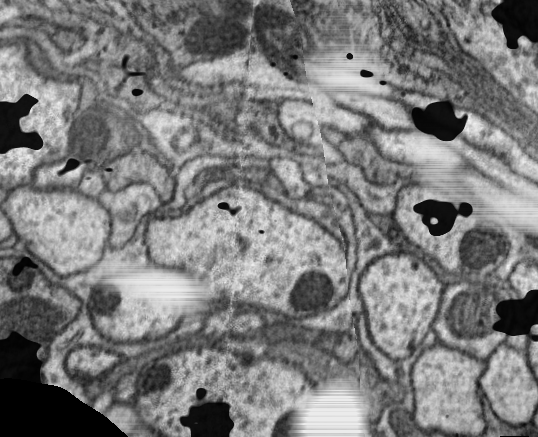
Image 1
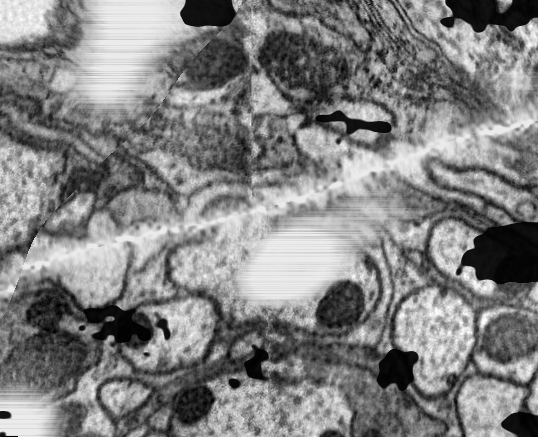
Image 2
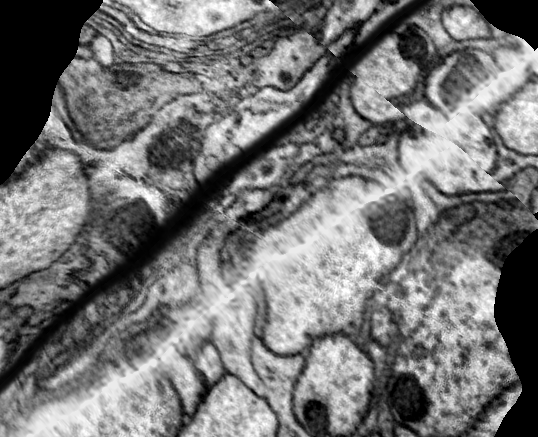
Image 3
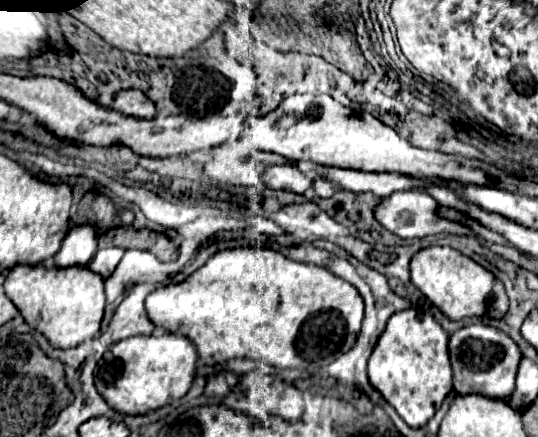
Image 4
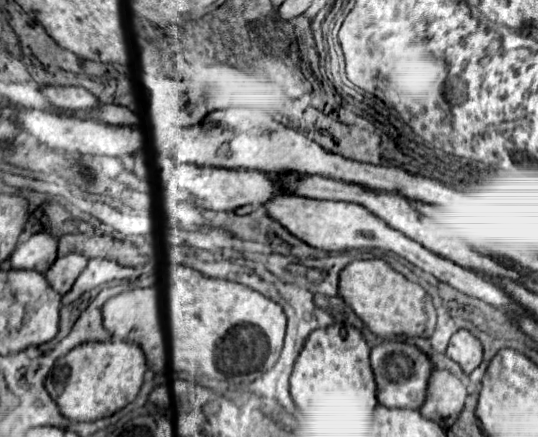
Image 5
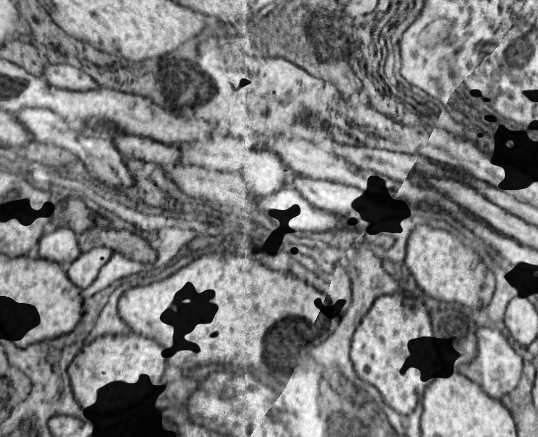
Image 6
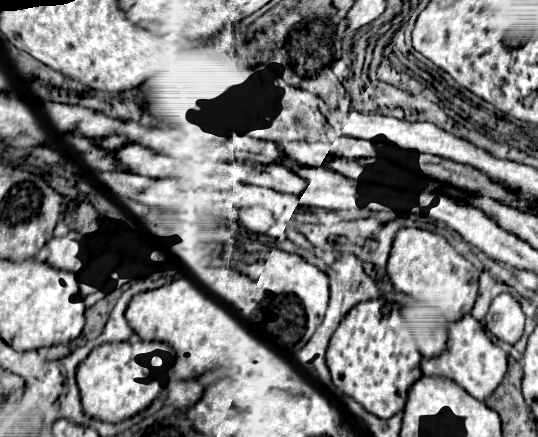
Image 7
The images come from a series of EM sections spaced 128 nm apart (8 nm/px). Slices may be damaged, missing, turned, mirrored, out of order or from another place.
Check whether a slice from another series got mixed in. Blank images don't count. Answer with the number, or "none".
none

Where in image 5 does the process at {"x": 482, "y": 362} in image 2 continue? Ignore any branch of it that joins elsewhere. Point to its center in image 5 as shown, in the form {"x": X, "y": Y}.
{"x": 403, "y": 371}

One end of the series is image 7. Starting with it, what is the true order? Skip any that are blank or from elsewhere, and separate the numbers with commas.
7, 6, 5, 4, 3, 2, 1

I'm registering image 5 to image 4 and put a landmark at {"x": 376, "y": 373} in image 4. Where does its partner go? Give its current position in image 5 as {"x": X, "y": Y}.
{"x": 305, "y": 385}

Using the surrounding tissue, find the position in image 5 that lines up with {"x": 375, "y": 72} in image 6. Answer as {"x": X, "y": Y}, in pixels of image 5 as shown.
{"x": 321, "y": 79}

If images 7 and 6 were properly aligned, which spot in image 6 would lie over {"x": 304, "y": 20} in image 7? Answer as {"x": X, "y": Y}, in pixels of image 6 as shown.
{"x": 317, "y": 16}

